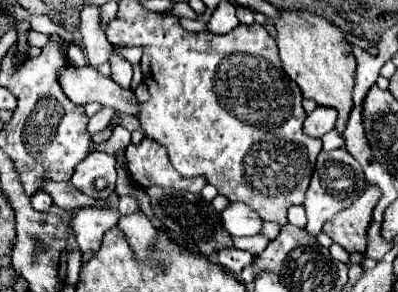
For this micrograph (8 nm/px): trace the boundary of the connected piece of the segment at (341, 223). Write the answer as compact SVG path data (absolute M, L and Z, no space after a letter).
M369 184L365 192L361 194L351 208L345 208L343 212L335 214L327 224L323 226L323 232L331 236L333 242L341 244L349 254L359 252L365 254L367 250L367 228L373 220L373 208L377 206L381 198L381 190L375 184Z

